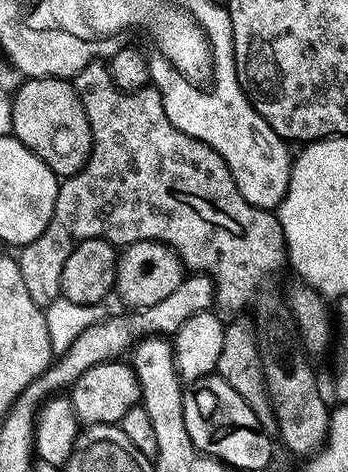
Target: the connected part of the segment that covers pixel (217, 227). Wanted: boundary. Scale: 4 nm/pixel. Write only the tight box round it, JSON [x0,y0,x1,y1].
[16,63,331,455]

